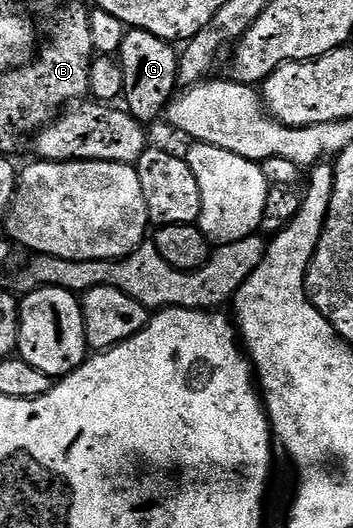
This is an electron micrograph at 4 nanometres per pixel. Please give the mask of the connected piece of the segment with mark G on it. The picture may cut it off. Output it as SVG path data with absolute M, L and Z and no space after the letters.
M127 28L124 43L116 57L122 62L124 75L122 92L125 108L138 121L151 123L150 121L156 120L157 117L161 118L165 114L166 106L170 104L179 88L179 56L179 50L171 42L152 35L152 31Z

